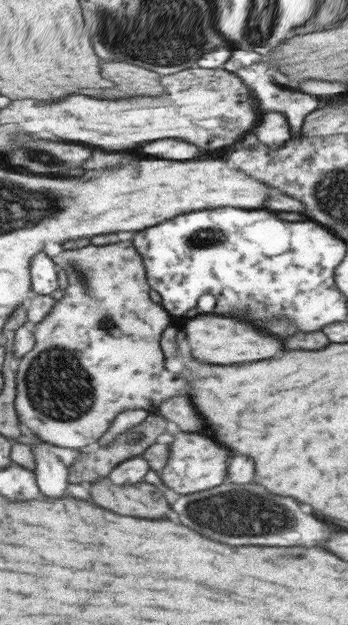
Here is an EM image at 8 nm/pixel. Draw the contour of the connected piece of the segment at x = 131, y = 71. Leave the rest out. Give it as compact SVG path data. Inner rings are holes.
M103 60L102 76L112 81L119 93L99 93L101 97L115 97L115 99L127 99L127 97L159 97L163 95L161 77L152 69L129 64L127 62Z

